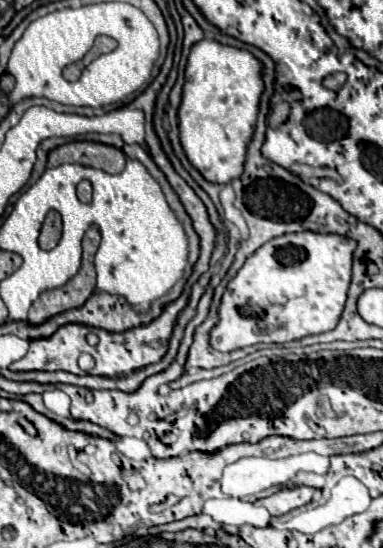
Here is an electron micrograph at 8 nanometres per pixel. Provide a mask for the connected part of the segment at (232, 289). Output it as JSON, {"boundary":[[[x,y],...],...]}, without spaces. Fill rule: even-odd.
{"boundary":[[[296,232],[258,248],[222,296],[220,322],[210,338],[212,346],[232,352],[258,342],[286,344],[334,330],[344,312],[356,246],[358,242],[346,236]]]}

